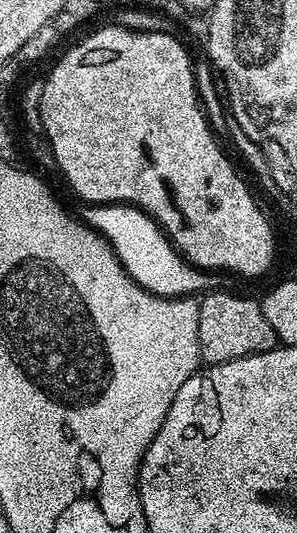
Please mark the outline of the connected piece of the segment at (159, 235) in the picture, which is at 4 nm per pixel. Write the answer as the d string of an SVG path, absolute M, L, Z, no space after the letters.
M88 204L83 208L83 221L92 229L98 230L112 245L112 251L116 253L126 272L144 290L159 294L162 298L174 298L196 296L213 289L213 275L193 266L143 210L131 204Z

